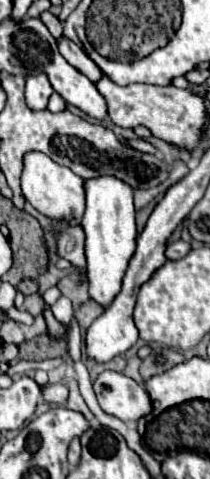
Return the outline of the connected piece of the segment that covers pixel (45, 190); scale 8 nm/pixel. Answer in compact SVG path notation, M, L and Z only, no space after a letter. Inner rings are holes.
M27 152L23 156L23 174L21 174L21 192L41 214L47 218L65 218L71 224L79 224L85 212L85 188L83 178L73 174L69 168L53 162L43 152Z

